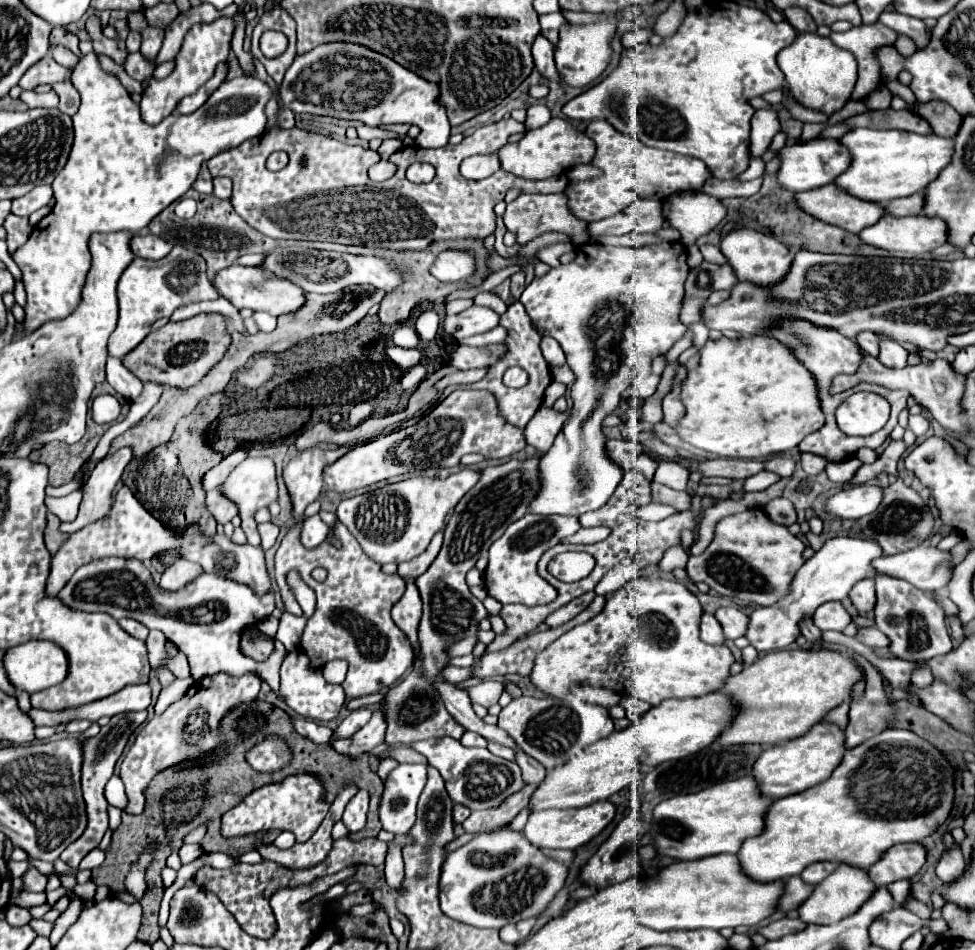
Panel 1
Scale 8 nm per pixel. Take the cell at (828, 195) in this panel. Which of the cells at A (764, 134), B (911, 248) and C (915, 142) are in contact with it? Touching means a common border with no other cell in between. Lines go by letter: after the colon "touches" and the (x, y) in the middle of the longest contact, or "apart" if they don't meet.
A: apart
B: touches (871, 225)
C: touches (855, 196)

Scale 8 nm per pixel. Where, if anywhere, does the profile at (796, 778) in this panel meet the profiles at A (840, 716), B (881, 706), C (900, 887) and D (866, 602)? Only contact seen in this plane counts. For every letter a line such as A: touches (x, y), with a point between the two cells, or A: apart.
A: touches (833, 724)
B: touches (844, 740)
C: apart
D: apart

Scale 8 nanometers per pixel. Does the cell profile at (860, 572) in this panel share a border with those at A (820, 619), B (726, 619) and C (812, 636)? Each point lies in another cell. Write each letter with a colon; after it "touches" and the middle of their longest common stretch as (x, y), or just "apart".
A: touches (824, 603)
B: touches (747, 623)
C: touches (801, 622)

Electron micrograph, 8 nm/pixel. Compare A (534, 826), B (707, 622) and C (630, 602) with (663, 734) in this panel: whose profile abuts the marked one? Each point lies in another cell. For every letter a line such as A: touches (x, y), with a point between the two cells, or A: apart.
A: touches (572, 807)
B: apart
C: touches (682, 698)

